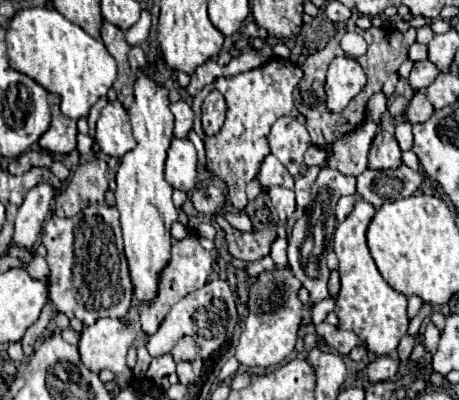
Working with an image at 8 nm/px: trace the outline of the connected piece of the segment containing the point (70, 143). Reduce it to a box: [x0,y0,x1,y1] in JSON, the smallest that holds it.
[40,93,76,153]

